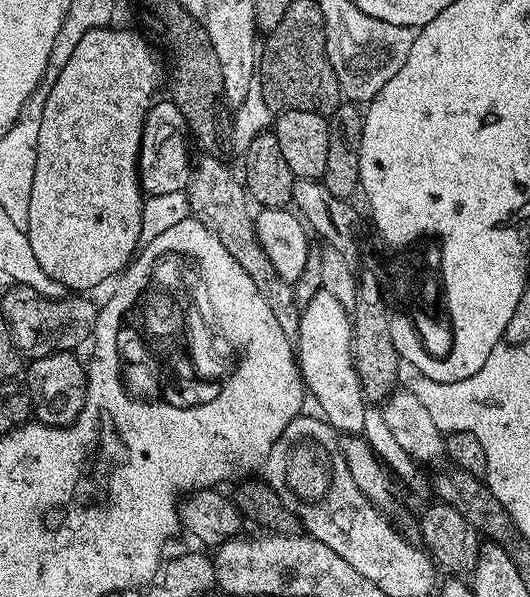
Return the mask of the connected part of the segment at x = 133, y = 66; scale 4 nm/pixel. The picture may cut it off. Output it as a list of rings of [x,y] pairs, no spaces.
[[[112,28],[92,30],[79,40],[77,47],[70,54],[70,59],[67,60],[61,74],[58,75],[57,82],[51,88],[50,95],[46,98],[42,114],[42,127],[38,127],[34,183],[30,187],[30,215],[26,222],[26,232],[30,239],[30,248],[38,258],[42,271],[46,271],[46,275],[50,275],[50,279],[54,279],[68,291],[92,291],[88,289],[102,284],[107,277],[113,276],[112,278],[115,278],[136,256],[138,246],[141,244],[142,207],[145,194],[140,188],[140,174],[138,172],[140,140],[142,139],[144,116],[148,114],[148,108],[154,104],[154,98],[157,96],[157,94],[155,95],[156,88],[160,85],[160,61],[142,34],[131,33],[128,29]]]

